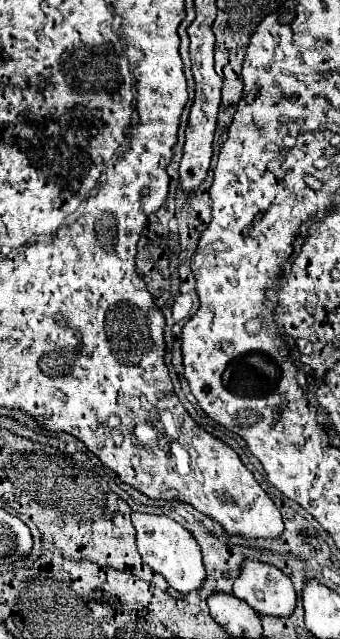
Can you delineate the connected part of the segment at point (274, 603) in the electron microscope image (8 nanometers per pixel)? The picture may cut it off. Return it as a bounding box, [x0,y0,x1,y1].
[233,559,297,617]

